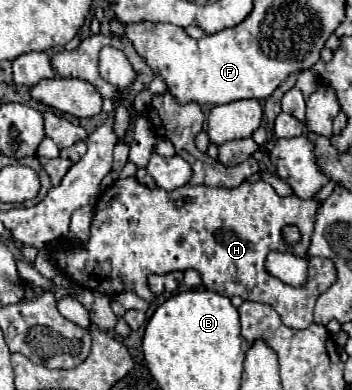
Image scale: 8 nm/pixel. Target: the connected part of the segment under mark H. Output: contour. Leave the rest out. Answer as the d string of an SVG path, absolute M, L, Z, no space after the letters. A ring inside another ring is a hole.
M136 177L114 181L114 185L100 195L100 201L94 207L88 245L68 245L66 241L56 245L52 249L56 265L80 287L104 295L136 291L148 302L156 298L146 285L148 275L194 269L200 273L206 289L226 297L240 295L242 299L270 305L286 327L306 329L312 323L312 311L318 295L336 279L332 261L310 257L308 281L302 287L290 287L266 273L264 259L274 249L306 257L312 235L312 219L320 205L318 201L302 201L294 195L278 197L266 181L244 181L236 189L184 185L176 189L176 197L184 199L182 209L176 209L170 197L174 197L170 191L140 185ZM288 225L296 225L302 233L302 239L296 245L290 245L284 239L282 231Z

